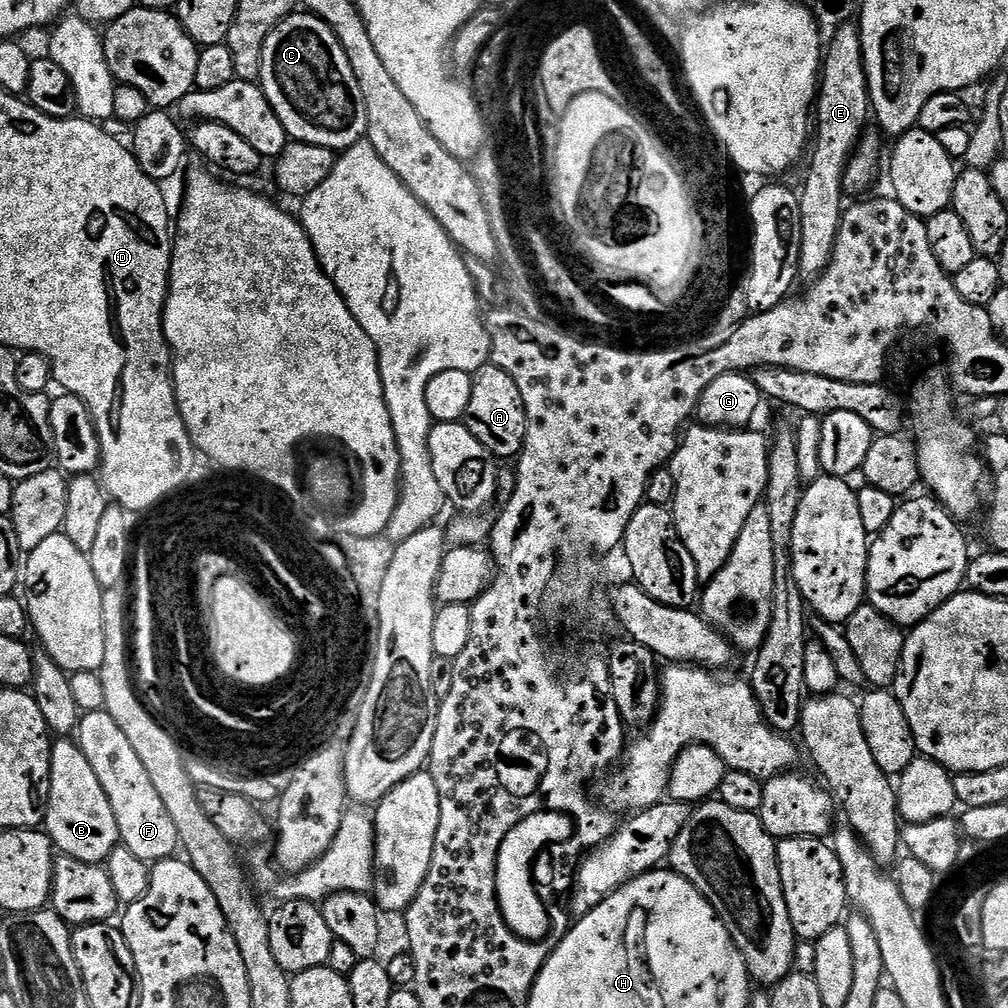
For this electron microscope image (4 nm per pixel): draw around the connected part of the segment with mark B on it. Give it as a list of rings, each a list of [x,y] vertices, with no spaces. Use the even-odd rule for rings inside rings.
[[[60,738],[52,744],[42,828],[57,853],[87,864],[103,865],[120,844],[118,822],[114,822],[114,810],[110,810],[106,790],[102,790],[94,769],[86,762],[86,754],[82,754],[75,739]]]

